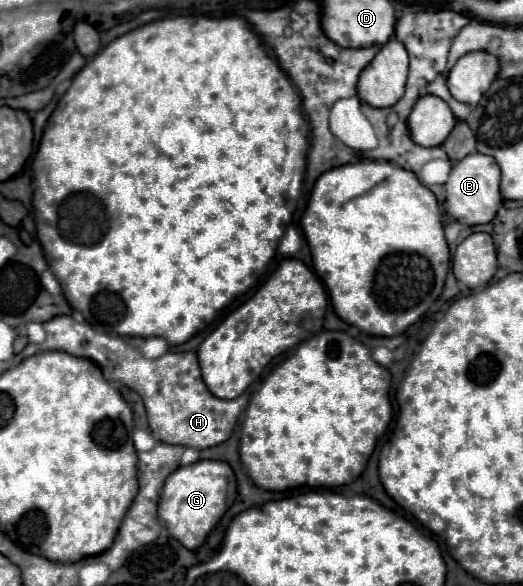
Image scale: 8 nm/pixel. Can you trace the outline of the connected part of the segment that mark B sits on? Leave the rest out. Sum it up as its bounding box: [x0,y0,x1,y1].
[445,152,503,226]

